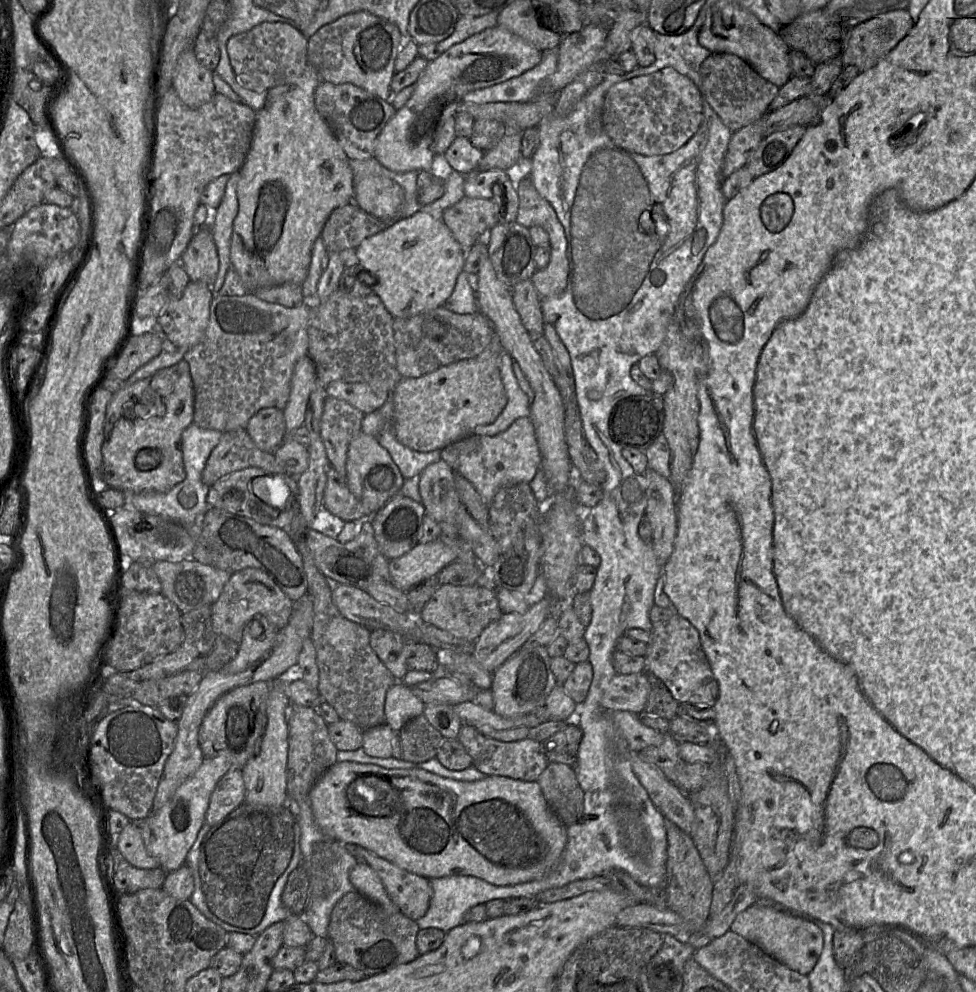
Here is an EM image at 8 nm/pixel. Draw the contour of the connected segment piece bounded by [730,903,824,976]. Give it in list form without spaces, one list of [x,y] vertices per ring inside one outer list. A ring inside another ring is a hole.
[[[755,903],[737,915],[737,917],[735,918],[735,920],[733,921],[733,923],[730,927],[730,930],[741,935],[742,937],[751,941],[752,943],[756,944],[764,952],[766,952],[768,955],[772,956],[773,958],[775,958],[776,960],[778,960],[782,964],[786,965],[790,969],[808,976],[809,973],[813,970],[813,968],[817,964],[819,957],[822,953],[824,938],[823,938],[822,930],[817,925],[815,925],[815,923],[812,923],[811,921],[807,920],[804,917],[799,916],[798,914],[803,914],[803,913],[794,913],[794,912],[789,912],[789,911],[777,910],[777,909],[774,909],[772,907],[761,906],[761,905],[758,905]]]

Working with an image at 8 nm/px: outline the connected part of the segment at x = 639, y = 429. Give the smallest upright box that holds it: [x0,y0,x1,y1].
[610,392,663,452]

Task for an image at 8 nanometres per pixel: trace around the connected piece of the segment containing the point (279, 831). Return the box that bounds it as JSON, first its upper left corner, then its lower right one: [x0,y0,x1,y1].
[199,802,296,927]

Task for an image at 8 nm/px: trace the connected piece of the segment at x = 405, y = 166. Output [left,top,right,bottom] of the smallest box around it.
[374,25,541,183]

